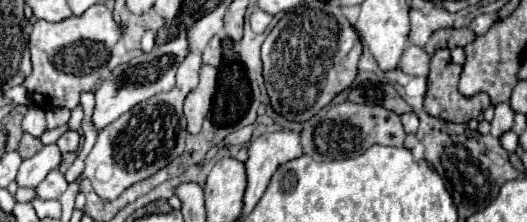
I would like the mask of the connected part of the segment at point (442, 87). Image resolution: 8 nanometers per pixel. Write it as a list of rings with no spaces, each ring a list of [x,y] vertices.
[[[438,50],[432,56],[430,62],[430,74],[428,74],[428,92],[424,96],[424,110],[434,116],[434,118],[442,118],[446,122],[456,122],[456,124],[466,124],[470,120],[484,120],[482,118],[482,110],[486,110],[490,106],[490,100],[486,94],[476,94],[474,98],[466,98],[458,92],[456,84],[460,78],[462,68],[456,66],[450,60],[450,52],[448,50]]]

